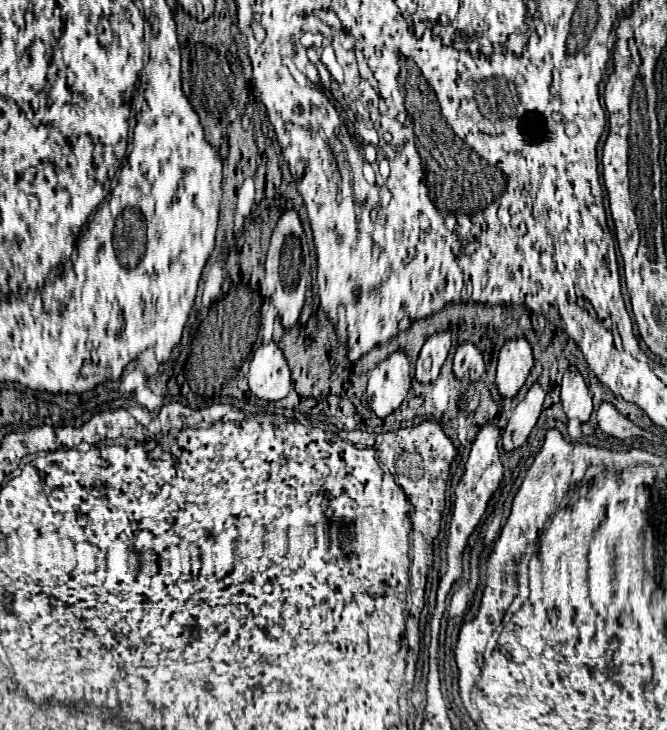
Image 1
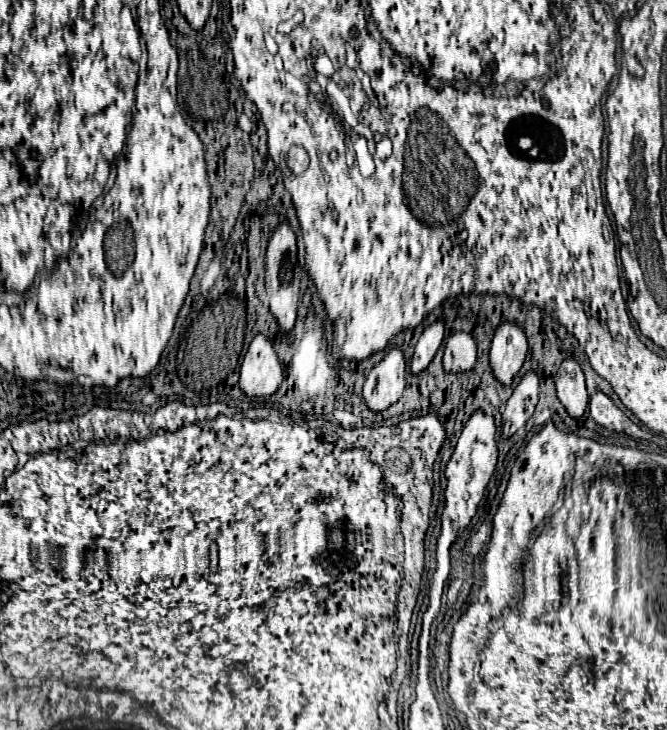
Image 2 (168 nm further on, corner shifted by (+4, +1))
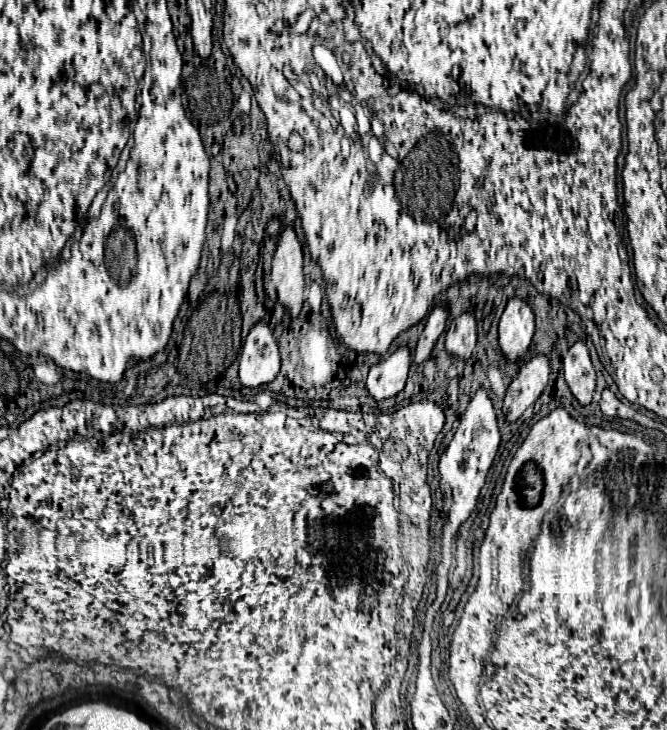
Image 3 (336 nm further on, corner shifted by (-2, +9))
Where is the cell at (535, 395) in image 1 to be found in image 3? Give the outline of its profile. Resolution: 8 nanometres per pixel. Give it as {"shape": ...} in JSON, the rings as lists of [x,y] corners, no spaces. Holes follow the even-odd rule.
{"shape":[[[543,354],[531,358],[527,364],[523,364],[523,368],[519,370],[517,378],[509,384],[507,394],[505,394],[503,414],[505,414],[507,422],[519,420],[523,416],[523,412],[537,402],[537,398],[541,396],[541,392],[547,386],[549,372],[551,372],[549,360]]]}

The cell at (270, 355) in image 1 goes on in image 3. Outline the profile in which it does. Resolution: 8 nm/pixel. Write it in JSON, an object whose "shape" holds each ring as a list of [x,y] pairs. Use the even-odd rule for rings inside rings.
{"shape":[[[259,322],[249,332],[243,350],[239,354],[239,380],[243,386],[257,388],[277,378],[281,366],[279,346],[271,328]]]}

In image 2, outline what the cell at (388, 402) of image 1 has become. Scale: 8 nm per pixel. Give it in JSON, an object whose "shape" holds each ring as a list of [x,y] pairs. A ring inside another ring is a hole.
{"shape":[[[391,348],[387,356],[367,374],[363,384],[363,400],[373,412],[381,412],[395,404],[405,390],[405,358],[399,348]]]}

